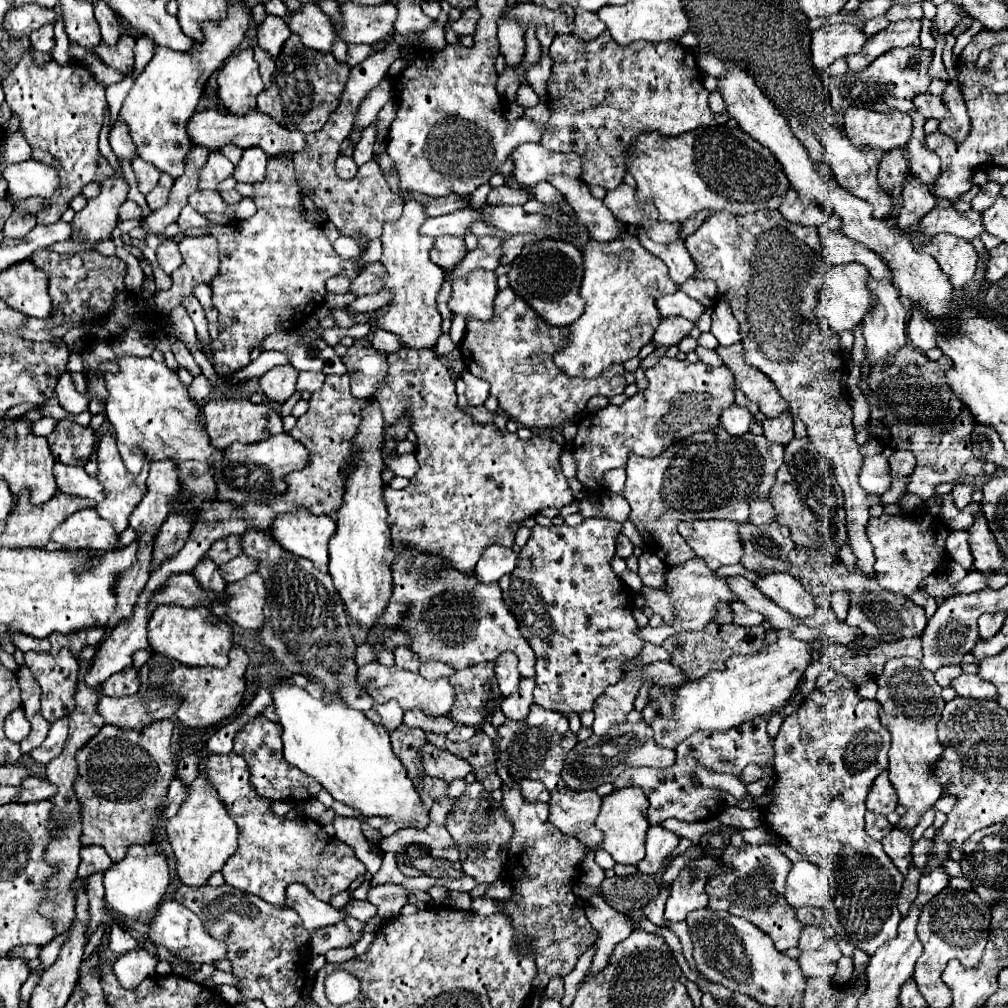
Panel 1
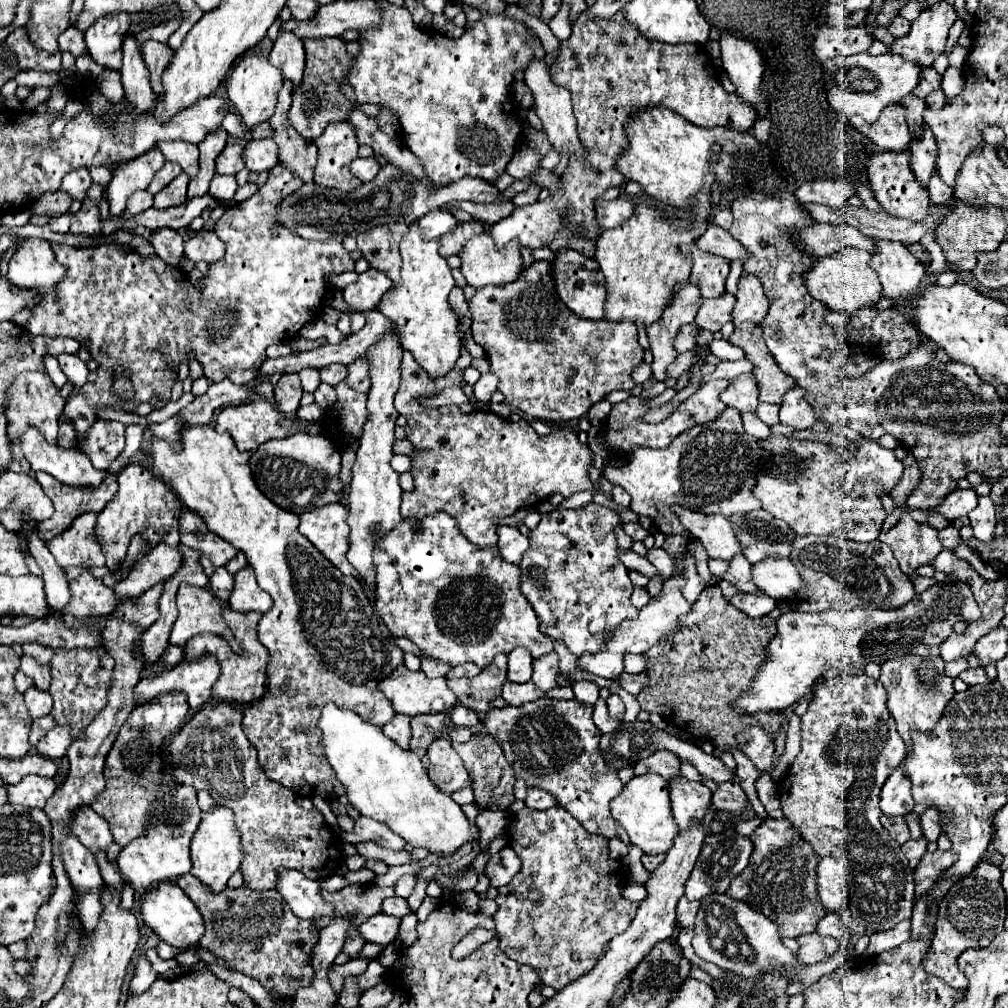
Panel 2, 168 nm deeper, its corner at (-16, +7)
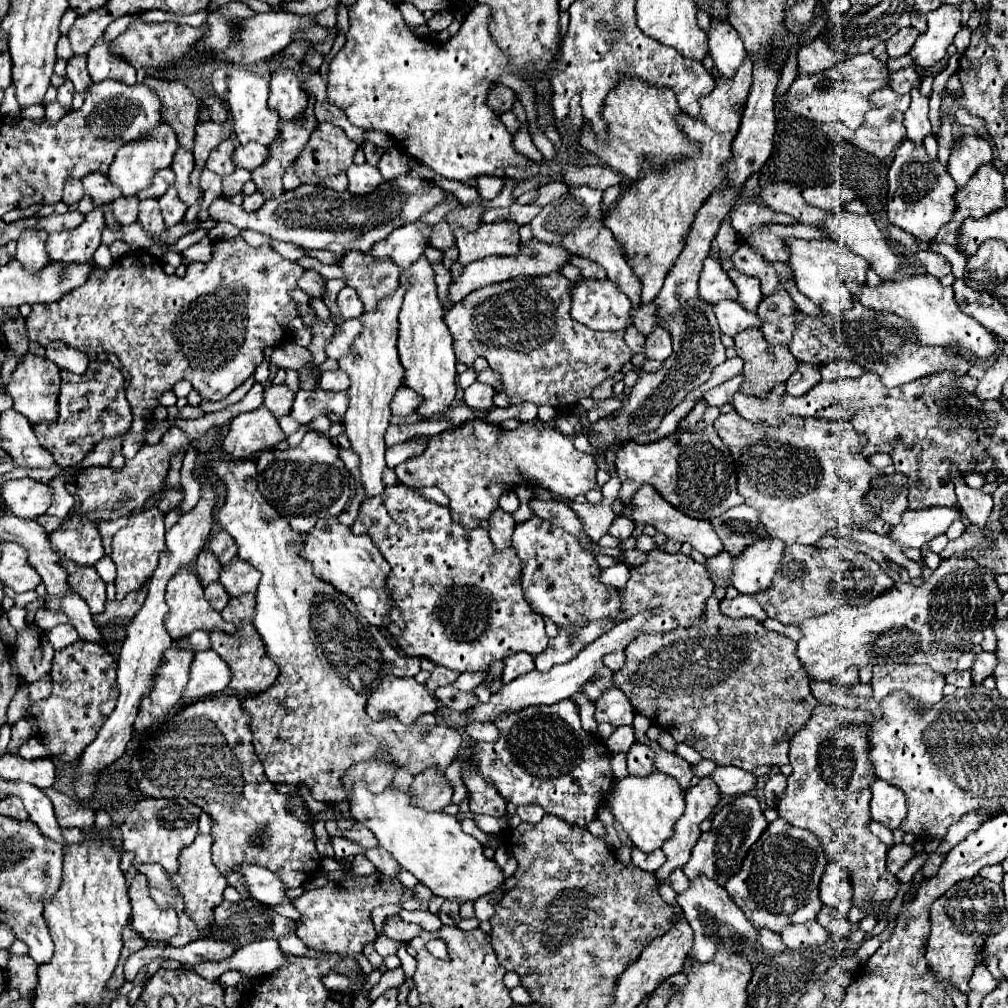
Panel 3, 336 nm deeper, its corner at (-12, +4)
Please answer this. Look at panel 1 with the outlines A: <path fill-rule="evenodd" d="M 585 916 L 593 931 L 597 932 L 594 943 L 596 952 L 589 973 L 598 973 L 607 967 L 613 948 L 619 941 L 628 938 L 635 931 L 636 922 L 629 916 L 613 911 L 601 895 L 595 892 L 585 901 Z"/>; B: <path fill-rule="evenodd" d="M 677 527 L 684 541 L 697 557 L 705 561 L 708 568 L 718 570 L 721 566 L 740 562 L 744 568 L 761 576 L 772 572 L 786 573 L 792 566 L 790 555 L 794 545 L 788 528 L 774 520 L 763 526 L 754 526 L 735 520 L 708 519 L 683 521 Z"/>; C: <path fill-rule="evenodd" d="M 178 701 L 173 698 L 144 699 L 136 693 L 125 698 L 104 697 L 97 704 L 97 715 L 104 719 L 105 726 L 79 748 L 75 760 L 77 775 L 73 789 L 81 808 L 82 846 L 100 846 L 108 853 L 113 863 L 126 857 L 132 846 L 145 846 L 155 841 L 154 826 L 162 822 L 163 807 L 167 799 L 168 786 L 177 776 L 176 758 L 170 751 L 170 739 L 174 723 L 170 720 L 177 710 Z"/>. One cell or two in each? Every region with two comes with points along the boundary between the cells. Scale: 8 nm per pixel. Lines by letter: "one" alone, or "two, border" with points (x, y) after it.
A: one
B: two, border (740, 523), (738, 525), (738, 532), (743, 545), (740, 561)
C: two, border (169, 719), (158, 719), (139, 731), (117, 727), (109, 723), (105, 724)

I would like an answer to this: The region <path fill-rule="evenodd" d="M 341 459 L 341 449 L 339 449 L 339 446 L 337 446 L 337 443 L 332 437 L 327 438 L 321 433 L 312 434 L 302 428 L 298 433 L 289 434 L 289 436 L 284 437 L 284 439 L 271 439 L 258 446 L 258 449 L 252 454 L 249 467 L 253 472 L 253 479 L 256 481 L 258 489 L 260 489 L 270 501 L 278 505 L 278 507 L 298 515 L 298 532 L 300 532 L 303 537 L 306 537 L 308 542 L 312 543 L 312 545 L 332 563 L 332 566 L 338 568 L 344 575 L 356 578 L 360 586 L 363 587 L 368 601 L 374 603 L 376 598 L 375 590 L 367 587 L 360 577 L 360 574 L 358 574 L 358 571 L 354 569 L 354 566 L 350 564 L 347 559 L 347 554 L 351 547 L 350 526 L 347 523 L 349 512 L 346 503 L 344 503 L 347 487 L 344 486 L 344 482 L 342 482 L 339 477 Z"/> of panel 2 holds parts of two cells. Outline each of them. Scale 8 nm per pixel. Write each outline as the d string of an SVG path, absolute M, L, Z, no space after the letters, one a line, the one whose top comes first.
M302 428L298 433L289 434L284 439L271 439L258 446L258 449L252 454L249 467L253 472L253 479L256 481L258 489L270 501L273 501L275 505L278 505L283 510L300 516L308 509L345 501L347 487L344 486L344 482L339 477L341 459L341 449L339 449L339 446L337 446L337 443L332 437L327 438L321 433L312 434Z
M334 502L329 505L324 505L324 507L308 509L299 516L298 532L300 532L303 537L306 537L308 542L312 543L312 545L314 545L314 547L332 563L332 566L338 568L344 575L356 578L356 580L359 581L360 586L363 587L368 601L374 603L376 598L375 590L367 587L360 577L360 574L358 574L358 571L354 569L354 566L350 564L347 559L347 554L351 547L350 526L347 523L348 514L349 512L346 503L344 502Z

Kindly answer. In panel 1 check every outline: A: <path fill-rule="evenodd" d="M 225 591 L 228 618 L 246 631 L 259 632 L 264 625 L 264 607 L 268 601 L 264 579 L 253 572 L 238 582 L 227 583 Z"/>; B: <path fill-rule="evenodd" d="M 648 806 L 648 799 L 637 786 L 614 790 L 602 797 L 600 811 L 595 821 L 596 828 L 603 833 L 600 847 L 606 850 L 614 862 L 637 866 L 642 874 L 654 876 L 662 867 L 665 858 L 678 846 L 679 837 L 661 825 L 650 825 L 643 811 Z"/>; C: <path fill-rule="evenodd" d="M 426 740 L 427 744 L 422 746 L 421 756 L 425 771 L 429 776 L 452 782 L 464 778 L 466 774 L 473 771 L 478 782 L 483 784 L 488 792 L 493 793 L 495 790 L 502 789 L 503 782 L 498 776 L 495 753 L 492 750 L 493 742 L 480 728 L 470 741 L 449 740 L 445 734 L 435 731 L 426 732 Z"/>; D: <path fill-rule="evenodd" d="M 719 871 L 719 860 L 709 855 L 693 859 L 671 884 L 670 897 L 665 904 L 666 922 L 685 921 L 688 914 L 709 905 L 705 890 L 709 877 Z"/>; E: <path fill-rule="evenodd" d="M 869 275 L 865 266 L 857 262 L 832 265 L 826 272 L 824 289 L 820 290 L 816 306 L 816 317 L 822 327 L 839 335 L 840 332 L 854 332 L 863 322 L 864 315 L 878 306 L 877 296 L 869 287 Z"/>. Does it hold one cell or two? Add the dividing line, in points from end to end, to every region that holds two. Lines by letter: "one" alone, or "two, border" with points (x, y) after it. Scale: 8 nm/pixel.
A: one
B: two, border (650, 825), (646, 832), (644, 854), (637, 865)
C: two, border (427, 743), (442, 746), (461, 755), (469, 763), (472, 770)
D: one
E: one

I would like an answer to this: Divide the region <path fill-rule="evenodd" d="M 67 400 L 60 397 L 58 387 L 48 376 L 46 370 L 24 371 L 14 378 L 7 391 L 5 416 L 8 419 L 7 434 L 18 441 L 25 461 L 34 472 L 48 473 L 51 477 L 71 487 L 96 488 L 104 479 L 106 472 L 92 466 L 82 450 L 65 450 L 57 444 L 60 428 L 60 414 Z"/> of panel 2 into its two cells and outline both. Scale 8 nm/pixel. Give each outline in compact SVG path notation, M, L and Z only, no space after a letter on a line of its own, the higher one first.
M46 370L24 371L14 378L14 382L7 391L5 402L5 416L8 419L7 434L9 438L18 441L28 427L37 428L41 431L50 444L57 444L60 428L60 414L67 400L60 397L58 387L48 376Z
M28 427L25 433L20 436L18 443L21 445L21 453L24 454L25 461L29 463L33 472L48 473L65 485L96 488L106 475L105 471L99 471L92 466L82 450L65 450L60 448L58 444L50 444L37 428Z

